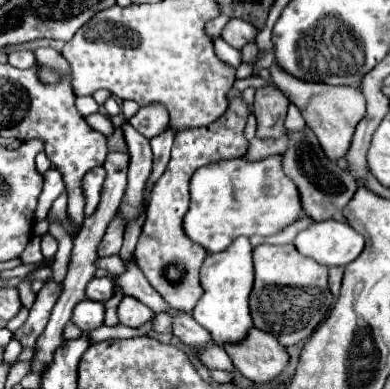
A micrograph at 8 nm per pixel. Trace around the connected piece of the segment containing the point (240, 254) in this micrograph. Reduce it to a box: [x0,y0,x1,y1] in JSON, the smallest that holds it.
[193,237,253,347]

